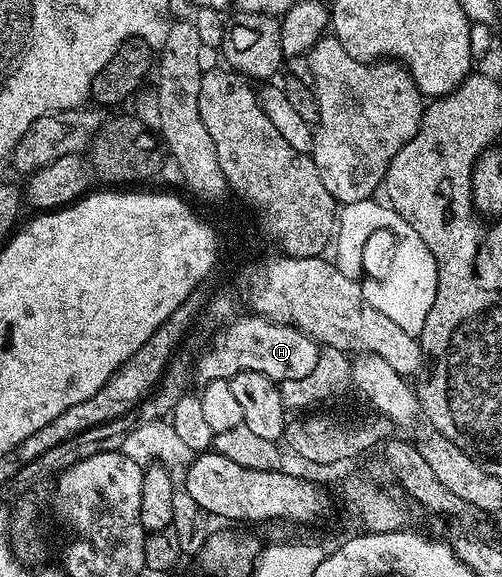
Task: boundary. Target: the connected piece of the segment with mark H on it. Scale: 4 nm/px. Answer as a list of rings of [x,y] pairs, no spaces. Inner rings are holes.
[[[255,314],[237,315],[233,322],[228,323],[219,332],[211,337],[212,349],[200,356],[194,364],[194,376],[201,385],[209,384],[215,380],[229,381],[232,377],[237,376],[239,372],[261,372],[266,374],[266,378],[277,382],[282,380],[293,380],[294,378],[306,378],[306,374],[310,374],[310,370],[314,370],[314,366],[318,366],[318,358],[320,357],[321,345],[315,340],[307,336],[288,324],[276,324],[272,320],[268,320],[264,316]]]

